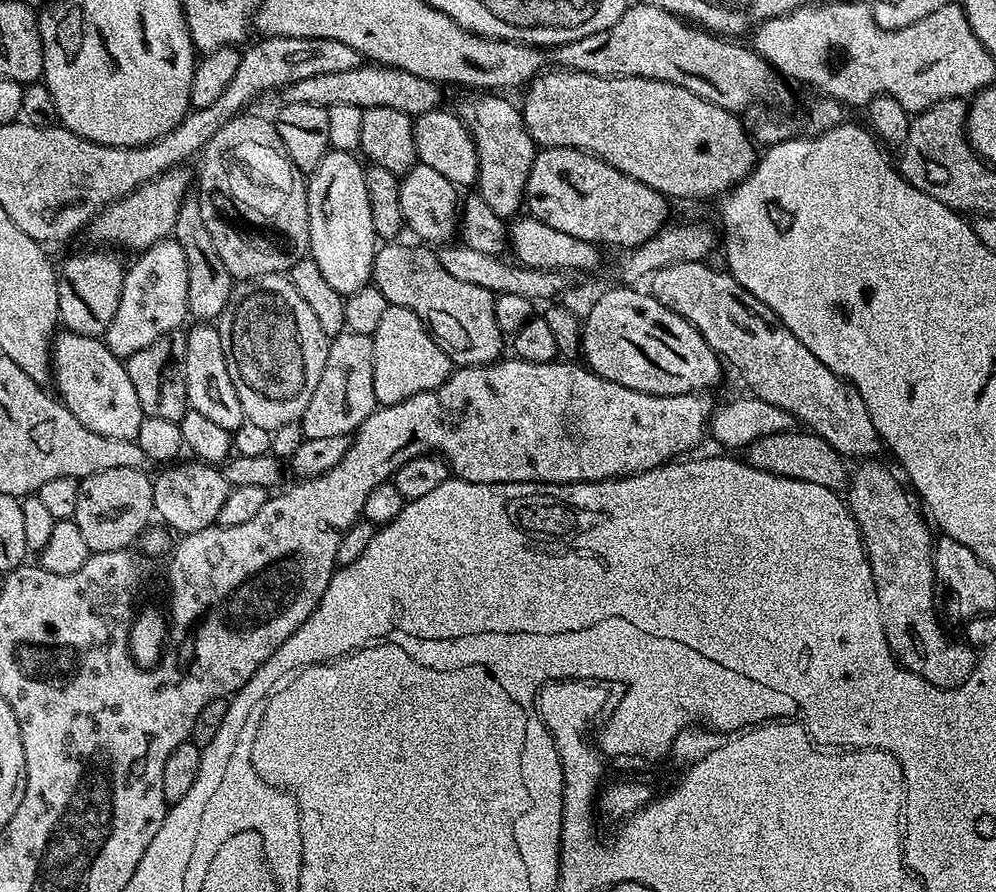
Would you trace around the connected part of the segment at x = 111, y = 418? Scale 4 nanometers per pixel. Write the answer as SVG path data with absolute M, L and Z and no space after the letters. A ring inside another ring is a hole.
M61 331L52 345L52 375L59 399L82 426L90 426L94 434L106 434L106 438L136 439L144 411L138 406L125 361L115 356L103 339Z

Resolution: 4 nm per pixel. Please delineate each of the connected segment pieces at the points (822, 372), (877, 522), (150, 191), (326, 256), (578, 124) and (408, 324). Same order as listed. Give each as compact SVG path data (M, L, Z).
M703 260L698 262L674 262L670 266L660 268L652 273L650 277L650 291L652 296L662 306L674 310L686 322L690 322L710 342L710 346L716 351L716 355L721 361L730 363L736 367L738 375L744 379L744 384L751 395L762 398L762 402L770 402L770 406L778 406L780 410L786 410L791 414L793 421L800 420L807 431L814 435L821 436L826 442L840 452L845 458L851 456L864 456L860 458L876 458L882 452L882 441L874 422L870 422L870 410L866 410L866 402L854 390L847 380L842 379L838 374L834 374L770 310L770 306L763 304L750 290L746 290L739 282L726 270L720 272L716 268L707 268L709 265Z
M880 462L861 463L864 465L857 472L855 470L851 473L850 483L846 488L846 503L858 526L864 543L864 552L870 562L886 642L890 646L892 655L900 661L903 668L910 669L926 682L939 688L957 688L962 682L966 682L966 678L970 678L970 674L976 669L978 656L975 651L972 653L966 645L951 640L944 633L944 628L940 625L935 610L932 609L932 599L937 599L938 596L936 572L932 568L933 529L930 527L929 521L922 515L921 509L919 507L916 509L912 505L913 497L910 495L909 489L902 483L901 477L899 475L896 477L886 465L876 463Z
M187 167L168 168L150 182L138 186L121 200L108 204L92 219L90 233L100 246L115 246L117 249L129 248L132 254L139 254L144 249L154 246L160 240L172 236L172 227L178 218L178 210L185 196L189 195L188 183L193 183L194 176L187 172Z
M329 150L322 158L322 162L318 162L318 166L307 177L306 183L308 185L308 217L310 218L310 242L308 243L308 250L310 259L318 262L318 270L322 270L322 275L326 278L326 282L330 282L330 286L334 286L334 290L338 290L340 295L349 296L354 290L359 288L369 287L372 278L372 263L376 257L376 249L378 247L378 237L374 230L374 222L370 218L370 198L366 190L366 178L364 177L365 165L351 152L337 152Z
M553 67L532 77L526 91L522 103L524 125L537 146L581 148L622 170L622 174L658 190L665 198L708 200L711 196L723 197L756 167L757 145L737 113L727 112L725 108L670 82L647 80L641 76L595 76Z
M389 304L386 314L382 314L382 318L378 322L378 330L371 337L374 346L374 398L377 405L397 404L414 394L434 390L438 386L442 386L442 382L446 382L454 371L451 358L438 346L438 342L428 331L428 325L418 318L418 314L414 314L402 306Z

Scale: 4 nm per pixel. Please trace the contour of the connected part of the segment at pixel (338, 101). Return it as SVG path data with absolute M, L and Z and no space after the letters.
M362 62L352 70L334 70L334 74L314 74L310 78L286 84L282 89L282 100L284 104L309 104L326 109L339 105L358 106L363 109L390 106L390 110L402 110L402 114L415 118L441 107L440 92L441 85L432 80L418 78L418 74L381 66L375 62Z

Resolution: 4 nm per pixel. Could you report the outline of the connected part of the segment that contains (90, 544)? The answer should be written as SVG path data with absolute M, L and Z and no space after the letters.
M102 470L102 474L90 474L78 486L78 506L72 519L76 521L89 553L123 552L143 537L153 523L153 477L144 470Z

